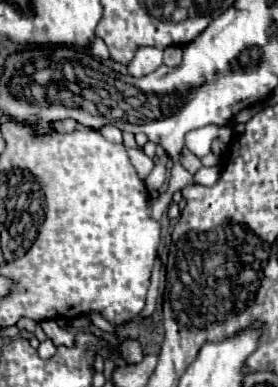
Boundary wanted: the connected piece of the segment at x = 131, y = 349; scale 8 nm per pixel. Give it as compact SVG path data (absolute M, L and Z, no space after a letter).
M123 340L121 354L127 360L127 364L141 362L141 358L143 358L143 350L141 350L141 344L137 340Z

